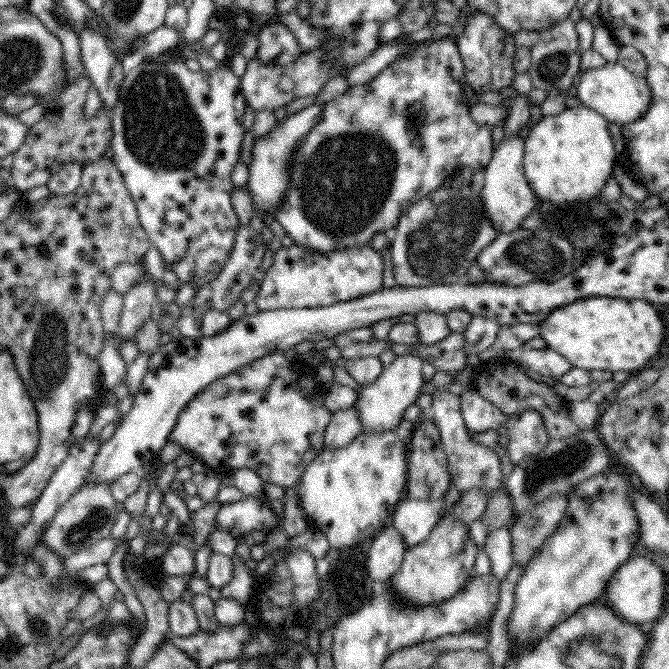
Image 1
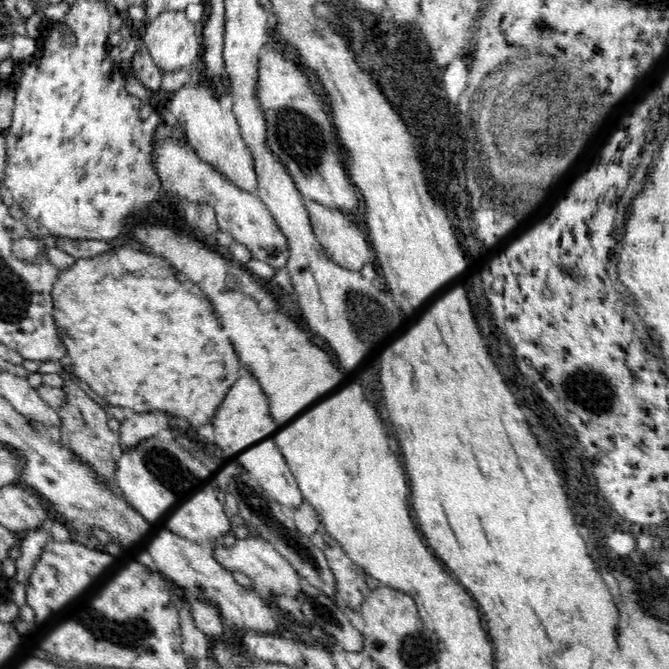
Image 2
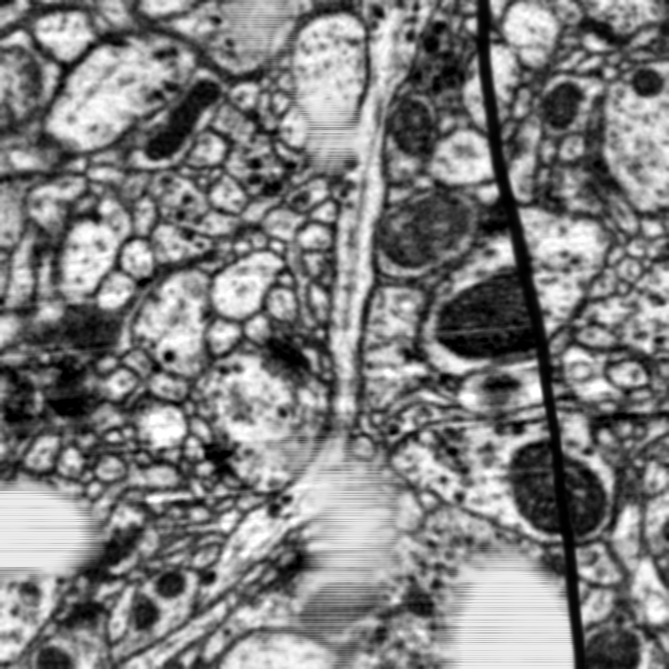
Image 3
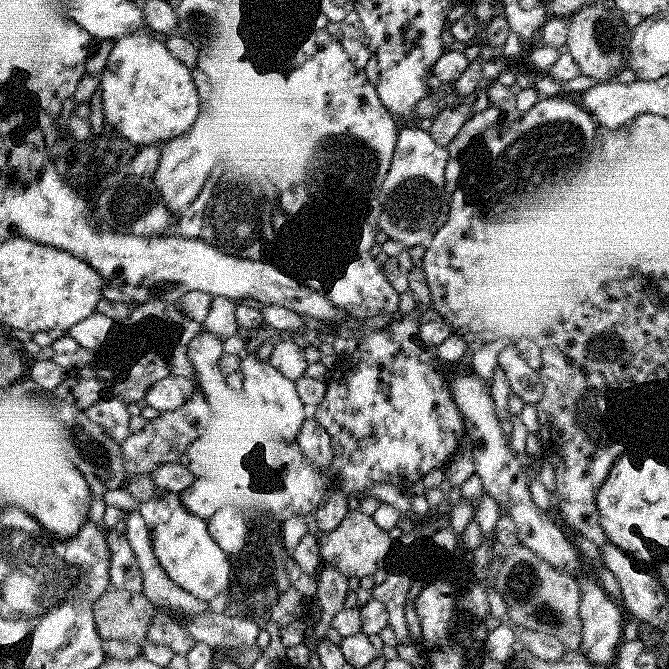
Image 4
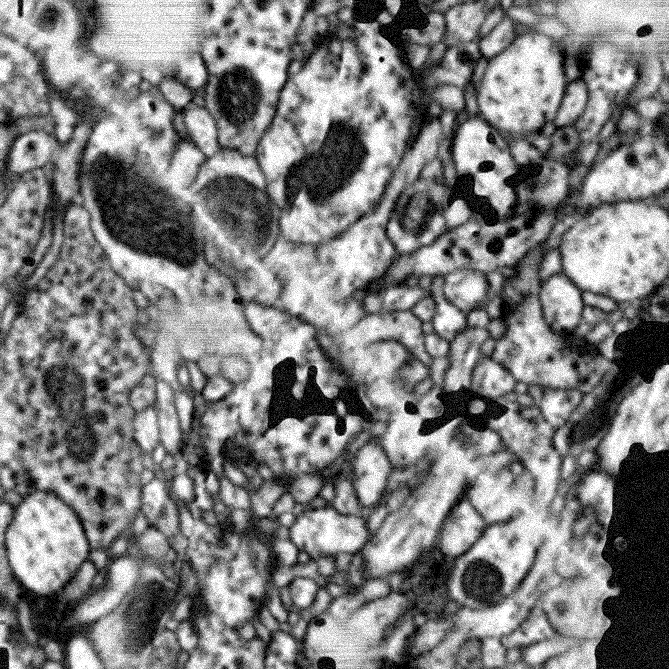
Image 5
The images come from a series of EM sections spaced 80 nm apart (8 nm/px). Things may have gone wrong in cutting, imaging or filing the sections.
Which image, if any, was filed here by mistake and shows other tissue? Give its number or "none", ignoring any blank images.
2

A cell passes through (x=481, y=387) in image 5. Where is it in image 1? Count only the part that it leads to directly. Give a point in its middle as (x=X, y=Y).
(x=480, y=416)

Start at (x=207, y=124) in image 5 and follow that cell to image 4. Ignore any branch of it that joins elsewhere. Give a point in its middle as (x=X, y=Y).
(x=445, y=126)

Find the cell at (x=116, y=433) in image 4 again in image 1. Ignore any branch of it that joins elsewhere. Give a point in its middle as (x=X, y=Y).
(x=526, y=436)

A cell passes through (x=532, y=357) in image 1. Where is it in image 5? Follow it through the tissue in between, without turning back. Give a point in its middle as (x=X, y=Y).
(x=562, y=303)

